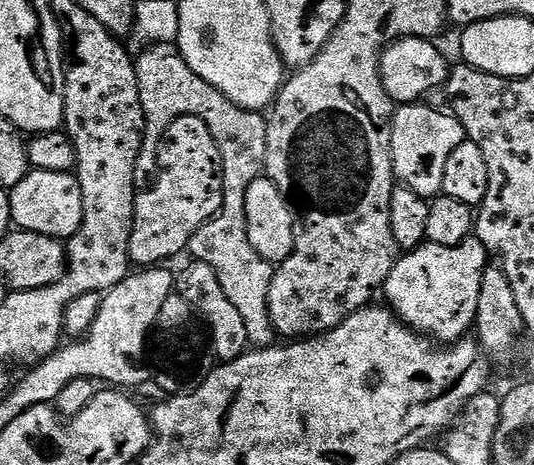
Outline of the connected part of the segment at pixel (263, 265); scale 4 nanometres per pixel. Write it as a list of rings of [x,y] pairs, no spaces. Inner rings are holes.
[[[155,43],[147,46],[142,56],[134,59],[136,81],[140,89],[140,105],[144,105],[146,118],[146,136],[140,149],[140,157],[136,157],[136,188],[146,191],[154,186],[158,179],[158,150],[164,137],[164,129],[176,121],[176,117],[195,115],[212,129],[212,137],[220,149],[220,157],[224,165],[224,197],[222,210],[217,216],[195,233],[188,248],[189,254],[197,262],[212,265],[220,277],[220,285],[224,289],[228,301],[236,305],[240,317],[244,317],[244,325],[248,329],[250,347],[261,349],[275,342],[276,332],[270,320],[268,295],[274,276],[274,267],[267,259],[262,259],[256,249],[252,249],[252,241],[248,241],[248,221],[246,220],[246,198],[248,185],[252,181],[263,178],[268,153],[267,116],[257,111],[246,111],[238,107],[220,89],[208,85],[204,77],[192,73],[192,69],[184,61],[174,43]]]

